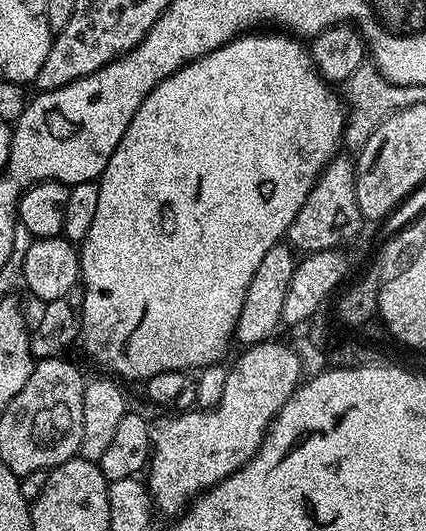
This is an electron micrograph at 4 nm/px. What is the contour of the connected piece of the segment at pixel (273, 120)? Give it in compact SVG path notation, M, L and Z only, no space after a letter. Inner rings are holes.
M256 31L249 32L247 35L241 35L226 45L221 45L212 53L208 53L204 57L199 57L197 61L192 61L188 65L183 65L181 69L176 70L174 75L170 75L162 83L158 83L158 87L154 87L146 95L146 99L142 103L142 107L138 107L138 111L134 111L134 119L130 119L130 127L126 127L126 135L122 135L122 139L118 139L118 147L114 147L114 155L110 155L110 159L106 163L104 172L98 178L100 190L98 191L98 207L94 210L94 223L90 226L88 238L79 246L80 254L80 281L82 289L84 285L84 297L80 301L80 336L79 340L84 341L84 349L97 361L100 365L105 365L110 369L117 378L125 377L128 381L147 382L148 378L158 375L162 371L199 371L205 365L214 365L225 360L224 352L228 349L228 340L233 340L236 332L236 324L238 323L238 315L242 311L242 303L246 299L246 287L250 287L250 279L254 279L254 271L258 271L258 263L262 263L262 259L266 255L266 251L270 251L270 247L281 244L285 240L290 223L294 223L294 219L300 211L302 205L306 203L316 181L319 180L324 169L331 164L334 157L337 156L338 150L341 148L342 142L345 140L346 126L346 105L340 97L335 93L333 86L321 76L319 70L312 62L312 55L307 44L304 45L303 40L297 39L292 35L285 35L280 31L272 31L276 33L260 33Z

